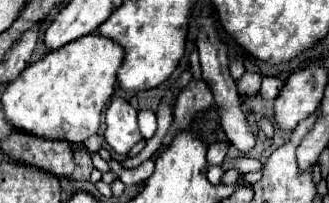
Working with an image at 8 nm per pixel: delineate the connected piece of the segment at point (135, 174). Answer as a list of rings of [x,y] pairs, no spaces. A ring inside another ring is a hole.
[[[110,159],[107,163],[125,185],[145,182],[152,175],[155,168],[155,163],[152,159],[144,161],[141,165],[133,169],[124,169],[115,159]]]

